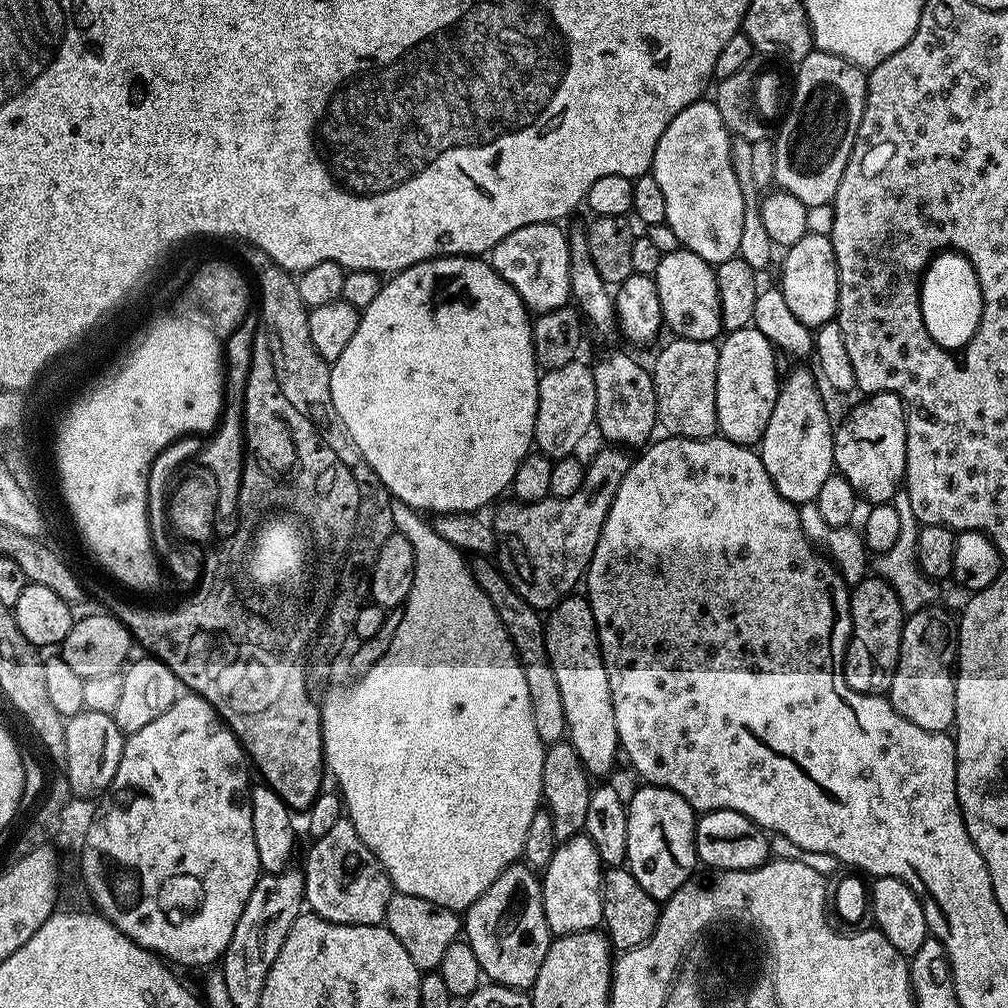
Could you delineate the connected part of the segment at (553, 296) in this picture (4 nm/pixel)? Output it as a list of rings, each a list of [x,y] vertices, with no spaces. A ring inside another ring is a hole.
[[[556,222],[522,226],[522,230],[514,230],[514,234],[506,234],[506,238],[502,238],[502,242],[498,242],[492,247],[490,253],[492,269],[519,294],[524,305],[528,307],[529,313],[539,314],[558,310],[569,303],[572,295],[568,238],[565,229],[562,230],[560,227],[561,225]]]

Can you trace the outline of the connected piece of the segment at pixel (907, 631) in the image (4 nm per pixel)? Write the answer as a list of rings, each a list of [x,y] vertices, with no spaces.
[[[929,606],[926,608],[922,608],[917,612],[911,613],[904,621],[904,629],[902,630],[902,646],[900,647],[900,657],[898,658],[898,662],[896,663],[895,672],[891,673],[890,679],[892,680],[888,684],[888,689],[886,689],[886,695],[888,700],[894,706],[894,710],[898,714],[902,714],[902,718],[906,722],[910,722],[912,727],[921,728],[922,730],[926,730],[929,734],[944,734],[949,731],[955,725],[956,722],[956,682],[953,676],[953,668],[954,668],[954,657],[958,651],[958,628],[954,623],[953,617],[952,620],[947,616],[946,613],[943,612],[942,609],[936,608],[937,606]]]

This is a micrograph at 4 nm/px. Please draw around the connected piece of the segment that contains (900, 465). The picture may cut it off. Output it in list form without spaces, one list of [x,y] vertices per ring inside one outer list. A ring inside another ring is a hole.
[[[874,392],[863,397],[861,404],[856,404],[848,412],[848,417],[835,429],[833,458],[835,471],[850,482],[861,501],[868,500],[869,505],[887,504],[903,485],[906,470],[906,422],[904,404],[893,392]]]

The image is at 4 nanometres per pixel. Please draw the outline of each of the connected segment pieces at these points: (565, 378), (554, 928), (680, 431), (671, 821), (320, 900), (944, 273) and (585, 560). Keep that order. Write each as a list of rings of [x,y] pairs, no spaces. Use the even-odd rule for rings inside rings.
[[[579,359],[571,360],[566,366],[558,366],[557,368],[549,368],[547,371],[541,375],[540,385],[538,386],[538,410],[536,411],[536,435],[534,437],[534,444],[537,449],[543,455],[551,458],[553,461],[562,460],[573,455],[572,452],[580,444],[580,439],[587,434],[588,431],[593,431],[594,425],[596,423],[596,399],[594,398],[594,378],[592,377],[592,369],[586,363],[580,364]]]
[[[573,834],[556,845],[550,862],[542,870],[542,902],[548,929],[553,934],[590,932],[601,927],[605,865],[600,863],[594,842],[583,834]]]
[[[679,338],[669,339],[669,344],[656,356],[656,365],[651,365],[652,381],[654,382],[654,394],[656,395],[656,418],[661,429],[665,428],[669,437],[681,436],[691,440],[707,440],[709,436],[717,435],[718,410],[716,409],[716,383],[718,382],[718,354],[719,347],[710,340],[682,340]]]
[[[644,784],[637,787],[635,794],[626,804],[628,821],[626,822],[626,854],[628,855],[626,867],[632,872],[634,878],[648,895],[657,902],[669,900],[683,884],[693,879],[695,868],[698,868],[696,859],[696,833],[697,813],[682,798],[682,794],[674,794],[669,788],[659,788],[657,784]]]
[[[342,816],[329,833],[317,837],[313,844],[306,866],[302,868],[307,907],[315,915],[335,924],[380,924],[394,891],[392,882],[348,818]]]
[[[951,250],[933,256],[920,282],[920,309],[926,330],[938,346],[949,350],[963,349],[978,328],[983,305],[982,290],[965,256]]]
[[[604,446],[604,449],[587,465],[584,482],[579,490],[569,496],[535,500],[533,504],[523,502],[501,503],[496,517],[490,520],[491,527],[498,537],[498,547],[494,552],[494,563],[500,573],[506,577],[514,588],[530,606],[537,610],[553,608],[561,596],[573,591],[576,583],[588,571],[588,563],[594,558],[594,546],[598,546],[598,534],[602,534],[602,526],[606,522],[606,514],[610,514],[610,506],[614,502],[614,494],[618,494],[618,486],[628,472],[630,456],[627,451],[616,446]]]

